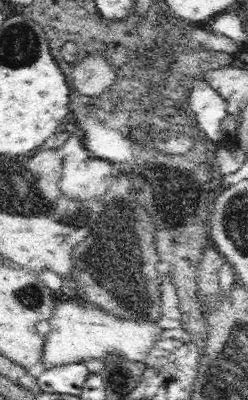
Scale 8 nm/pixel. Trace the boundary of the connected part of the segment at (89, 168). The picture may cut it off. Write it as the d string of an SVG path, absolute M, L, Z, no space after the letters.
M80 132L62 144L62 179L60 191L73 200L99 200L112 184L114 165L94 157L84 144Z

